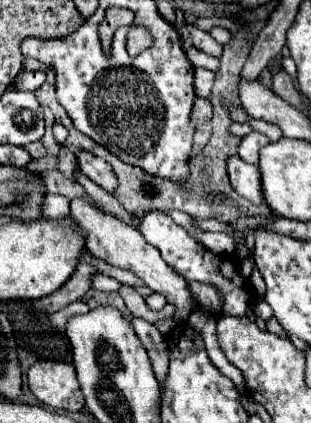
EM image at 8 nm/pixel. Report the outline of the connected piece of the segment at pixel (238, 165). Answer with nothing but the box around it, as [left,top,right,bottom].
[228,156,268,206]

